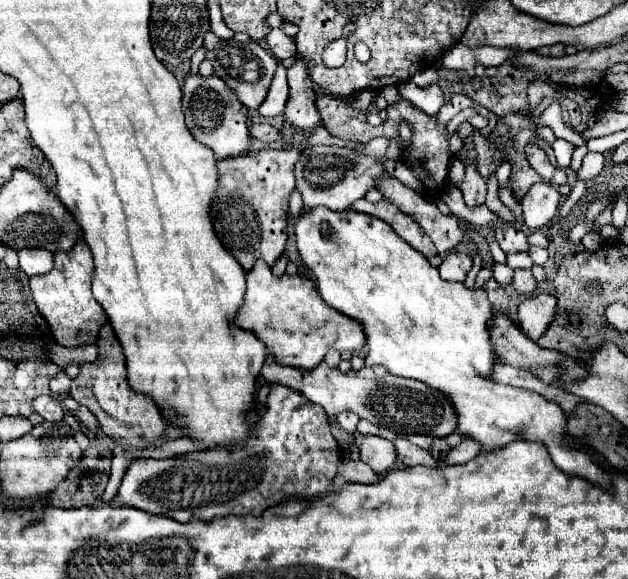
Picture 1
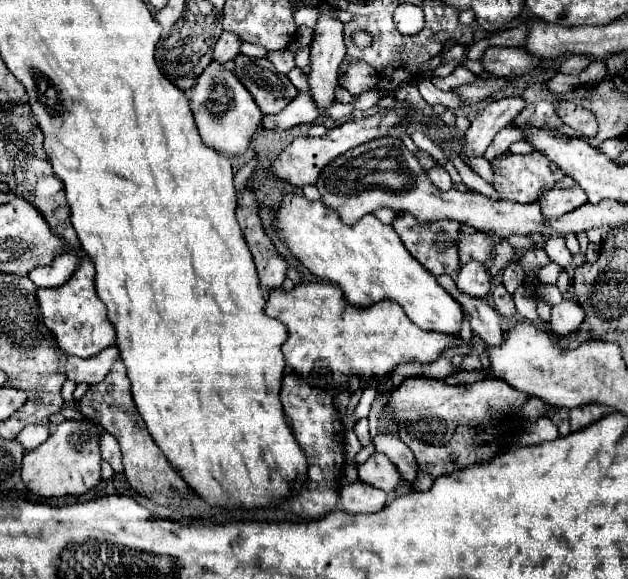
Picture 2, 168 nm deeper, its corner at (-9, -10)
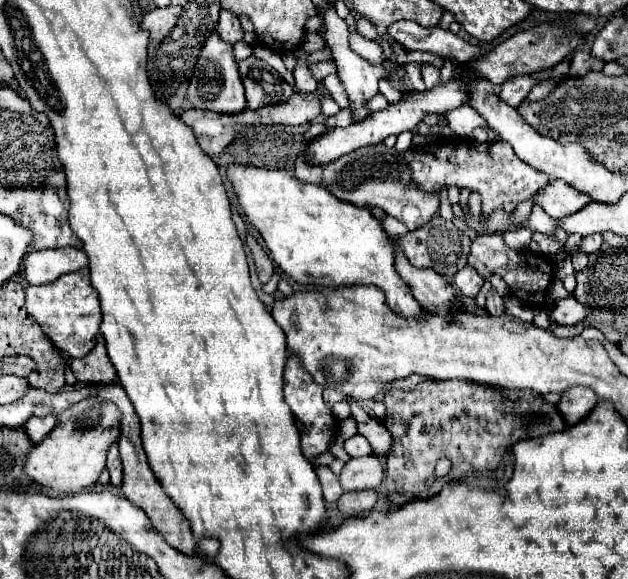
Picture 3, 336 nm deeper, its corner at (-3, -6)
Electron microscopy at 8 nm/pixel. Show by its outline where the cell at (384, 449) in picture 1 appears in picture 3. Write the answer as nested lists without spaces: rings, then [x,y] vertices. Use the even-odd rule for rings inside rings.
[[[375,455],[353,457],[345,463],[339,481],[343,491],[357,491],[357,489],[377,489],[383,483],[385,469]]]

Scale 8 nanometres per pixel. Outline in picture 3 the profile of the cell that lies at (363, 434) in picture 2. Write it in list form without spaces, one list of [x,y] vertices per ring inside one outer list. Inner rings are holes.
[[[357,433],[357,435],[353,435],[353,437],[349,437],[349,439],[345,441],[345,451],[347,451],[351,457],[361,457],[361,455],[365,455],[365,453],[369,455],[369,453],[371,453],[371,447],[369,447],[367,439]]]

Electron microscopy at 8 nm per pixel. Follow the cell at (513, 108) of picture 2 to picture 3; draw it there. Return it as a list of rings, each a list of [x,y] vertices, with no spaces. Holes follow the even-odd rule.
[[[519,75],[519,77],[513,77],[509,81],[505,81],[501,85],[501,93],[499,97],[503,101],[507,101],[511,107],[519,107],[519,103],[529,95],[529,91],[533,89],[533,85],[537,85],[537,81],[529,75]]]

